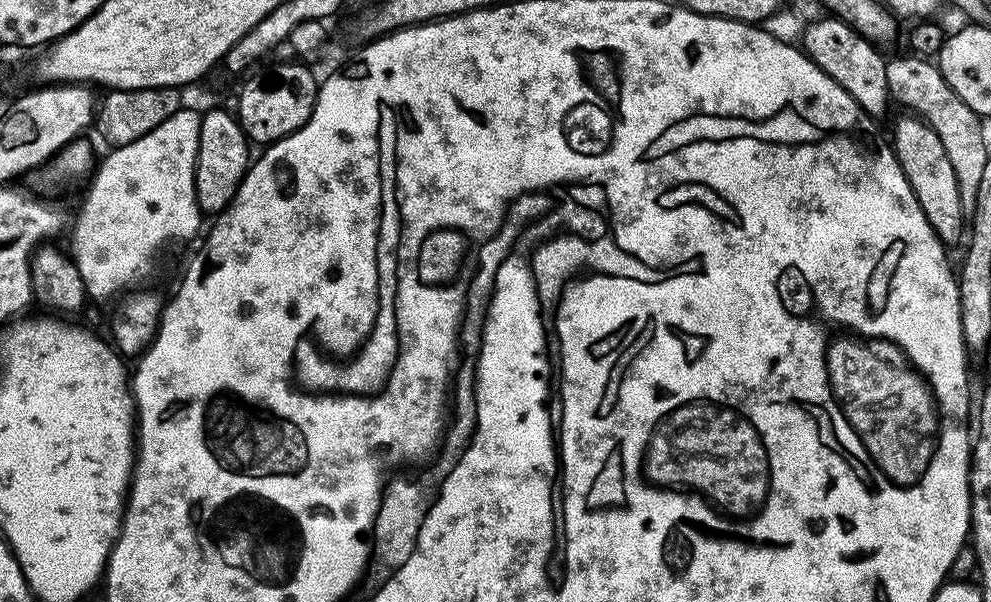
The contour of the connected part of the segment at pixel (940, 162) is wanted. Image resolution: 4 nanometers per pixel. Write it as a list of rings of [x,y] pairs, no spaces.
[[[904,115],[908,116],[902,117],[894,126],[892,152],[896,158],[897,167],[904,173],[905,180],[915,195],[915,200],[918,201],[940,243],[951,248],[961,240],[962,228],[964,226],[965,229],[966,226],[953,167],[934,128],[915,115]]]

